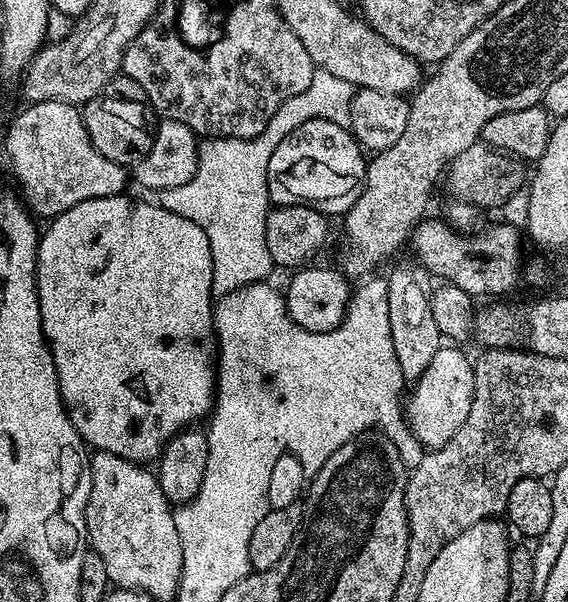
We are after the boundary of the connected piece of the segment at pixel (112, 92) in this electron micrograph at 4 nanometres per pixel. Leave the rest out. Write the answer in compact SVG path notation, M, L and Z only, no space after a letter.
M121 73L111 79L102 93L98 93L98 97L83 104L82 114L86 133L90 133L90 141L94 149L102 153L102 157L128 169L150 151L152 137L156 133L154 112L148 106L142 85L138 85L138 81L134 81L129 75Z

